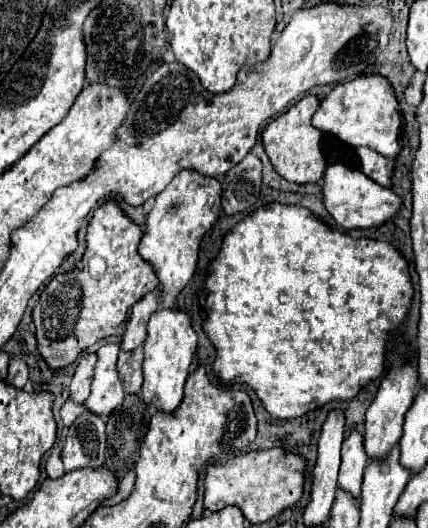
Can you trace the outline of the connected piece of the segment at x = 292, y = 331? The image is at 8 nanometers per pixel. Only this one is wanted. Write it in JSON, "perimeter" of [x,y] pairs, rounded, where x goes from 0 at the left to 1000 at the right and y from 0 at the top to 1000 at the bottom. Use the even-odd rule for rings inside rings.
{"perimeter":[[[636,383],[631,390],[593,398],[589,405],[565,413],[551,428],[542,428],[523,443],[519,470],[514,470],[509,485],[486,504],[486,527],[477,538],[467,576],[481,587],[481,602],[472,610],[472,621],[486,636],[486,644],[495,648],[495,655],[505,659],[505,682],[495,689],[495,705],[523,727],[542,727],[542,723],[579,727],[598,742],[598,750],[607,754],[617,777],[631,788],[659,792],[659,795],[710,788],[715,780],[748,773],[776,758],[822,758],[841,742],[846,731],[855,731],[869,716],[893,712],[893,705],[902,697],[897,678],[902,678],[907,636],[930,614],[944,610],[949,591],[958,583],[958,568],[963,568],[963,538],[958,538],[953,500],[921,466],[911,466],[907,458],[864,455],[864,451],[822,451],[813,443],[776,436],[757,420],[748,420],[729,402],[720,402],[715,394],[706,394],[696,386],[673,390],[673,386]]]}

